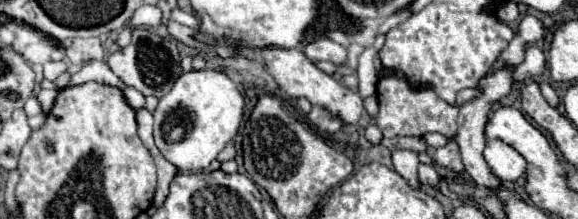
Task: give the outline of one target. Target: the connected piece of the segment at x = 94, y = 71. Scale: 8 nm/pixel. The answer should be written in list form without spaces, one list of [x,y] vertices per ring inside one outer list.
[[[90,61],[86,63],[76,75],[72,75],[70,85],[82,85],[88,81],[96,81],[96,83],[104,83],[104,85],[112,85],[118,89],[126,89],[126,85],[112,73],[112,69],[104,63],[104,61]]]

